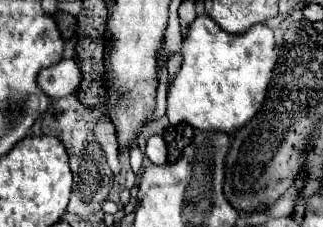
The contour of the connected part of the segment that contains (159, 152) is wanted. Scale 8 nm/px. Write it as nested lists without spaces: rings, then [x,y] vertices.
[[[151,135],[147,139],[145,155],[151,159],[151,163],[165,163],[167,161],[167,145],[161,135]]]

